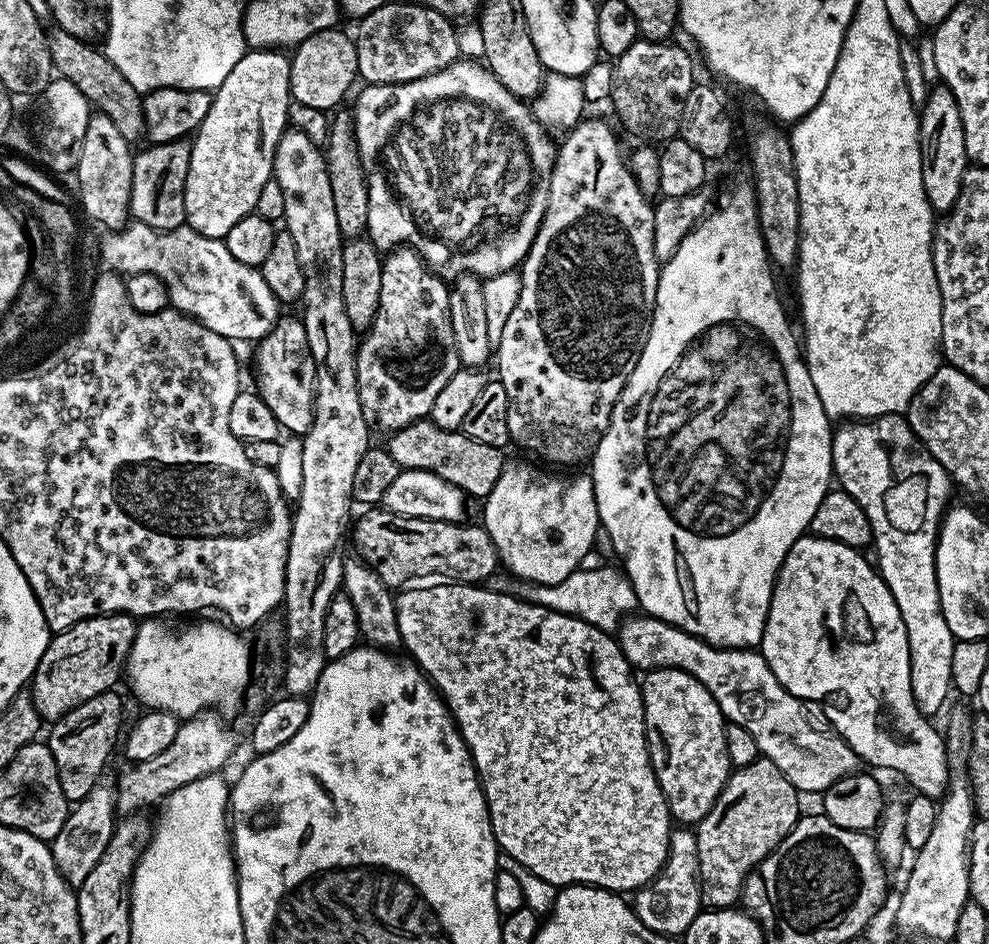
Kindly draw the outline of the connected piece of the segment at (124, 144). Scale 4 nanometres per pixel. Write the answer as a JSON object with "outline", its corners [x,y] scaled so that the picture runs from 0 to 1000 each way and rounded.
{"outline":[[[94,118],[87,129],[87,146],[83,146],[83,167],[79,167],[79,176],[75,180],[75,188],[81,194],[81,216],[85,225],[93,233],[98,233],[105,244],[120,244],[131,233],[131,193],[133,192],[134,154],[123,141],[119,133],[111,129],[111,125],[101,118]]]}

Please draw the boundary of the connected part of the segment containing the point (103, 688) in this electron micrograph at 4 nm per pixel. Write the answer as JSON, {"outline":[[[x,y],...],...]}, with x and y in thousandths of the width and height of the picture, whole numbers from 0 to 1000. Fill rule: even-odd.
{"outline":[[[116,648],[84,657],[66,669],[56,671],[50,677],[47,693],[42,693],[42,701],[38,701],[30,721],[30,736],[41,764],[59,764],[71,756],[75,748],[83,748],[83,744],[91,744],[91,739],[99,735],[114,732],[126,715],[139,664],[139,654]]]}

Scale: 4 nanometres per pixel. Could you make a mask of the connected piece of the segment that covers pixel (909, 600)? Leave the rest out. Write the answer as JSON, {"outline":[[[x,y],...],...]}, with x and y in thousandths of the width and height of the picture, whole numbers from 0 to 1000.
{"outline":[[[913,440],[886,441],[882,445],[850,449],[853,450],[846,452],[841,460],[843,508],[855,523],[859,523],[859,528],[863,528],[863,532],[868,532],[868,536],[872,536],[872,540],[876,540],[876,549],[880,549],[882,576],[886,581],[885,596],[900,629],[904,629],[904,638],[908,638],[908,646],[916,663],[920,684],[920,731],[930,755],[942,761],[945,760],[946,746],[952,745],[959,733],[964,732],[961,700],[965,697],[968,677],[961,672],[961,663],[957,663],[957,655],[950,645],[946,615],[946,571],[951,551],[961,534],[959,524],[965,518],[965,510],[940,480],[932,477],[929,464],[922,459],[922,452]]]}

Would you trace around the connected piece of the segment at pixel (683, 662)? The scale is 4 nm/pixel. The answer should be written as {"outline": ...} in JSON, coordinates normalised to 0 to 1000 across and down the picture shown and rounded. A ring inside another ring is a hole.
{"outline":[[[654,650],[628,656],[626,669],[627,688],[640,709],[685,708],[706,718],[718,731],[722,744],[726,744],[733,764],[758,773],[762,786],[766,786],[769,802],[783,807],[806,839],[831,841],[843,828],[867,817],[863,794],[845,776],[832,750],[795,732],[767,690],[723,686],[710,676]]]}

